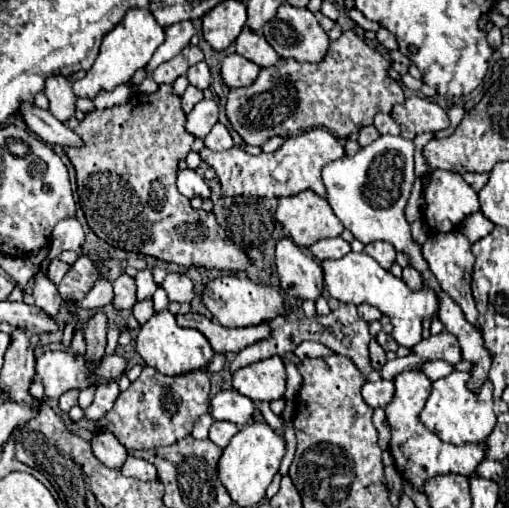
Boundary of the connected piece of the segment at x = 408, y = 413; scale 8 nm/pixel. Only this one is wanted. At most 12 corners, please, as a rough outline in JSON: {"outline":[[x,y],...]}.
{"outline":[[394,378],[386,406],[398,474],[424,492],[430,478],[468,476],[486,442],[446,444],[420,422],[432,382]]}

